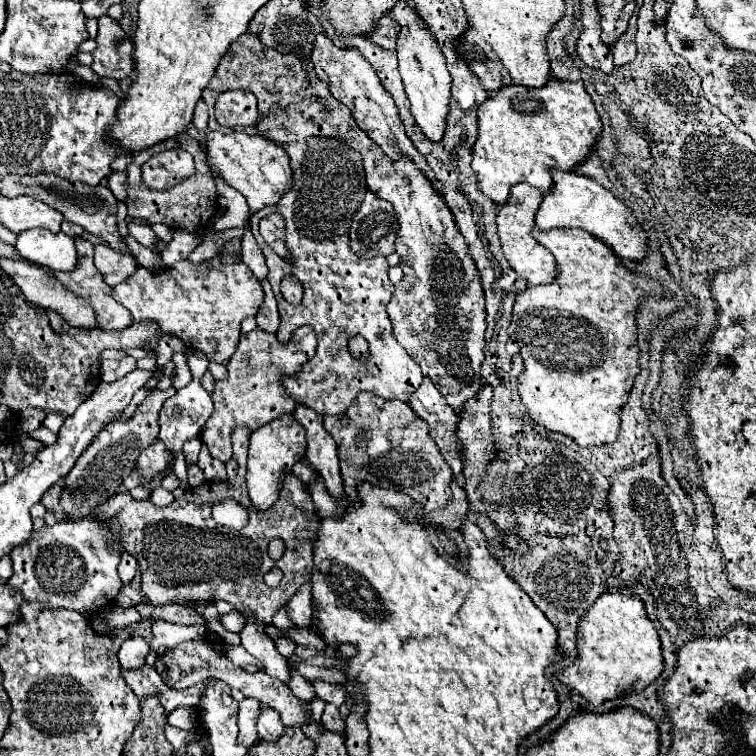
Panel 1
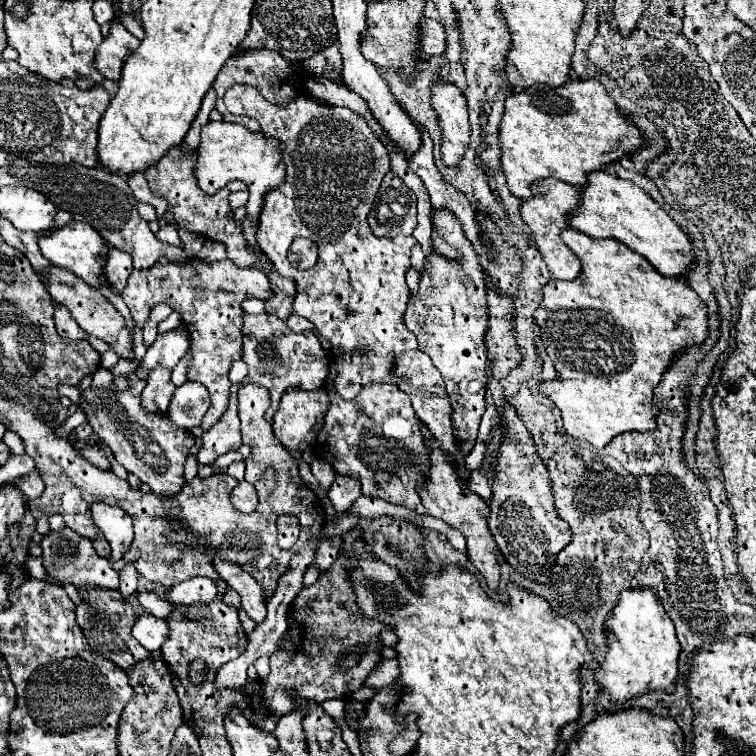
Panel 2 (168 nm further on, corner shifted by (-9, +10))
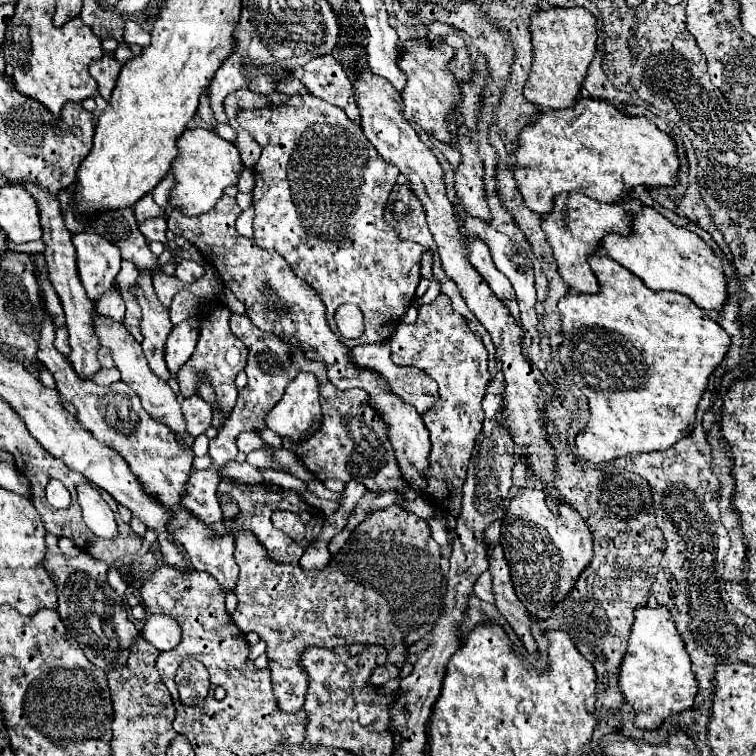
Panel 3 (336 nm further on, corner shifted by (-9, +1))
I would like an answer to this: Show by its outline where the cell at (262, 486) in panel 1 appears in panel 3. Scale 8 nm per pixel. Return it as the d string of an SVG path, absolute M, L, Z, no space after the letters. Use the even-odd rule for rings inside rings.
M300 372L288 386L282 400L266 416L266 426L292 442L306 440L322 420L318 402L318 382L314 374Z

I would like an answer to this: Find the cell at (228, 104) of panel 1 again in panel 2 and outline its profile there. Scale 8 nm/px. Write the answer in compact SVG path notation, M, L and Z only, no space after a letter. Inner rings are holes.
M234 85L232 89L228 89L228 93L224 95L224 103L230 113L234 115L246 115L246 117L252 117L260 123L262 127L262 135L268 137L268 139L278 139L282 145L282 161L286 165L286 179L284 183L280 183L276 189L268 191L264 195L264 205L262 205L262 213L258 217L258 233L256 233L256 241L258 241L258 247L272 259L276 271L284 277L290 277L296 281L296 287L298 287L298 295L296 295L296 301L294 301L294 313L296 315L302 315L306 317L308 321L312 321L316 325L316 329L340 351L344 351L346 355L336 355L330 359L330 373L328 373L328 381L326 381L326 389L336 389L340 393L340 397L356 397L360 393L362 387L370 385L370 383L394 383L394 377L390 373L392 369L392 361L394 361L394 355L396 353L402 353L402 351L408 351L408 349L416 349L418 343L416 343L416 337L406 329L404 325L404 311L406 311L406 303L410 299L410 291L408 291L408 285L406 285L406 273L408 269L412 267L410 263L410 255L412 255L412 247L416 245L414 237L408 237L408 235L396 235L396 237L374 237L370 225L368 225L368 213L372 209L372 203L374 203L374 197L380 189L380 183L382 183L382 177L390 171L390 155L386 151L386 147L380 143L380 139L372 133L372 129L368 127L368 123L364 121L362 115L346 109L346 107L328 107L328 105L316 105L310 97L298 97L296 101L290 103L290 107L276 107L276 105L270 105L268 101L264 101L264 97L260 97L260 93L256 93L256 89L248 89L248 85ZM294 237L306 237L310 241L314 241L318 245L318 263L308 269L308 271L300 271L296 267L292 267L288 261L286 261L286 253L294 241ZM358 351L368 351L364 355L360 355Z

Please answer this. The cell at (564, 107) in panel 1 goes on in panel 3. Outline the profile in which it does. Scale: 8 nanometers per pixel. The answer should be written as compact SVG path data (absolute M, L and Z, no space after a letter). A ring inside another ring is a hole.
M580 98L572 108L540 112L518 134L514 180L518 182L524 204L538 214L550 212L552 200L560 192L580 192L598 202L616 202L636 186L670 186L674 184L676 172L678 156L672 138L644 116L626 116L606 100Z

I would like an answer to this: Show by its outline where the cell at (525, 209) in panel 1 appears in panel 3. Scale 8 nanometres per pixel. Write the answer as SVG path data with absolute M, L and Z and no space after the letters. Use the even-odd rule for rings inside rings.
M564 192L554 198L552 212L548 212L540 222L546 242L554 250L554 260L558 264L560 278L568 284L570 292L598 292L596 276L592 274L586 258L598 248L598 240L606 232L630 232L630 214L624 210L622 204L604 204L596 202L580 192Z

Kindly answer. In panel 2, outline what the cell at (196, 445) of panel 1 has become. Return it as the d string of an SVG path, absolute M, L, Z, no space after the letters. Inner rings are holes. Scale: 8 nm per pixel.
M192 259L190 263L178 265L178 263L170 263L170 265L160 265L156 263L152 269L137 270L133 269L130 277L128 277L128 285L124 287L124 291L120 293L124 303L128 305L132 319L142 327L148 319L150 309L156 303L168 303L172 309L182 313L182 321L188 327L190 339L192 339L192 347L190 353L192 356L192 363L188 367L188 381L198 381L202 383L208 393L210 393L210 409L206 411L204 419L202 419L202 429L210 429L228 409L228 397L230 397L230 379L228 379L228 369L232 365L232 361L242 357L242 307L240 303L244 299L256 297L256 299L266 299L272 295L270 285L268 285L268 277L262 271L252 271L252 269L238 269L232 263L204 263L198 259Z

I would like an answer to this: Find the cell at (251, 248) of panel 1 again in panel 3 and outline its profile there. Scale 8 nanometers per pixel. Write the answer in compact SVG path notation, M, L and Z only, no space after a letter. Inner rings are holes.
M190 128L178 138L178 156L172 162L176 188L172 190L172 204L182 208L184 214L196 216L214 208L216 202L223 196L228 186L238 182L238 176L246 170L238 148L220 138L214 130L208 128Z

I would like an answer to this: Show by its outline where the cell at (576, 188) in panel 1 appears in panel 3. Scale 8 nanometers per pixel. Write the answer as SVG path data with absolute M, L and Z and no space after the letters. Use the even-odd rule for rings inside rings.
M642 204L640 212L632 212L632 234L606 234L600 240L600 254L626 266L652 290L672 290L694 300L704 310L720 310L726 300L724 270L712 248L694 232L674 226L654 208Z

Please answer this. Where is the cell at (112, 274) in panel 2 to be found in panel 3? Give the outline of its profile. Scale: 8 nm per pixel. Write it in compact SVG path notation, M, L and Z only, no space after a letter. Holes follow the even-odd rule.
M114 284L112 290L108 290L108 294L102 294L102 298L96 302L96 312L114 318L118 322L124 320L124 300L118 292L118 286Z

